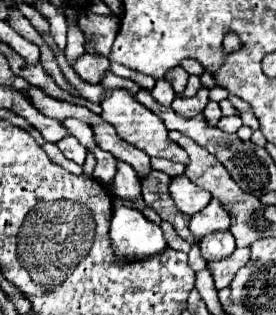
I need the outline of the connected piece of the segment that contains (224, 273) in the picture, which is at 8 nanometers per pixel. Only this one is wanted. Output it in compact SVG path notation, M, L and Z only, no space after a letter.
M236 249L230 257L226 259L220 259L220 261L212 261L208 263L208 269L212 271L212 277L214 277L214 283L216 283L216 289L224 289L230 285L232 277L236 275L236 271L246 265L250 261L250 249Z

